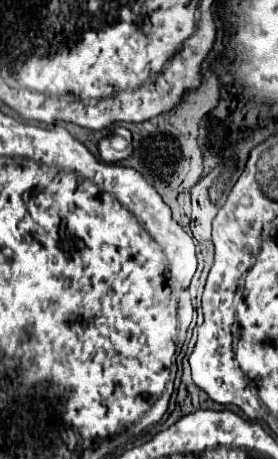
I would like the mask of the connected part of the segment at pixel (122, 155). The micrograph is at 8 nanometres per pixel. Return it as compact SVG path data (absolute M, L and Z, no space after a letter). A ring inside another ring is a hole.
M106 137L98 143L98 149L100 149L100 157L106 163L118 163L118 161L122 161L122 159L126 159L126 157L132 155L132 145L128 149L124 149L124 151L118 151L118 149L114 149L110 145L110 139L106 139Z

